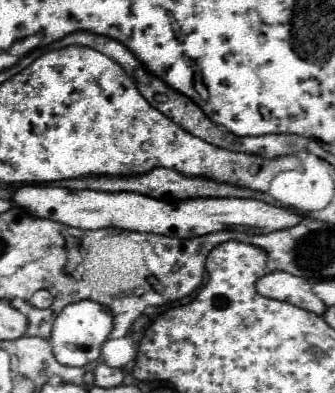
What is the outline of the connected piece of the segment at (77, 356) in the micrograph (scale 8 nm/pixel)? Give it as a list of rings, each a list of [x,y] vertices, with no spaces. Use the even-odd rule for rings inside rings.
[[[80,300],[74,304],[68,304],[54,320],[50,344],[54,350],[54,356],[64,366],[86,366],[100,356],[102,344],[108,340],[110,332],[114,328],[114,318],[110,314],[108,306],[102,306],[94,300]]]

